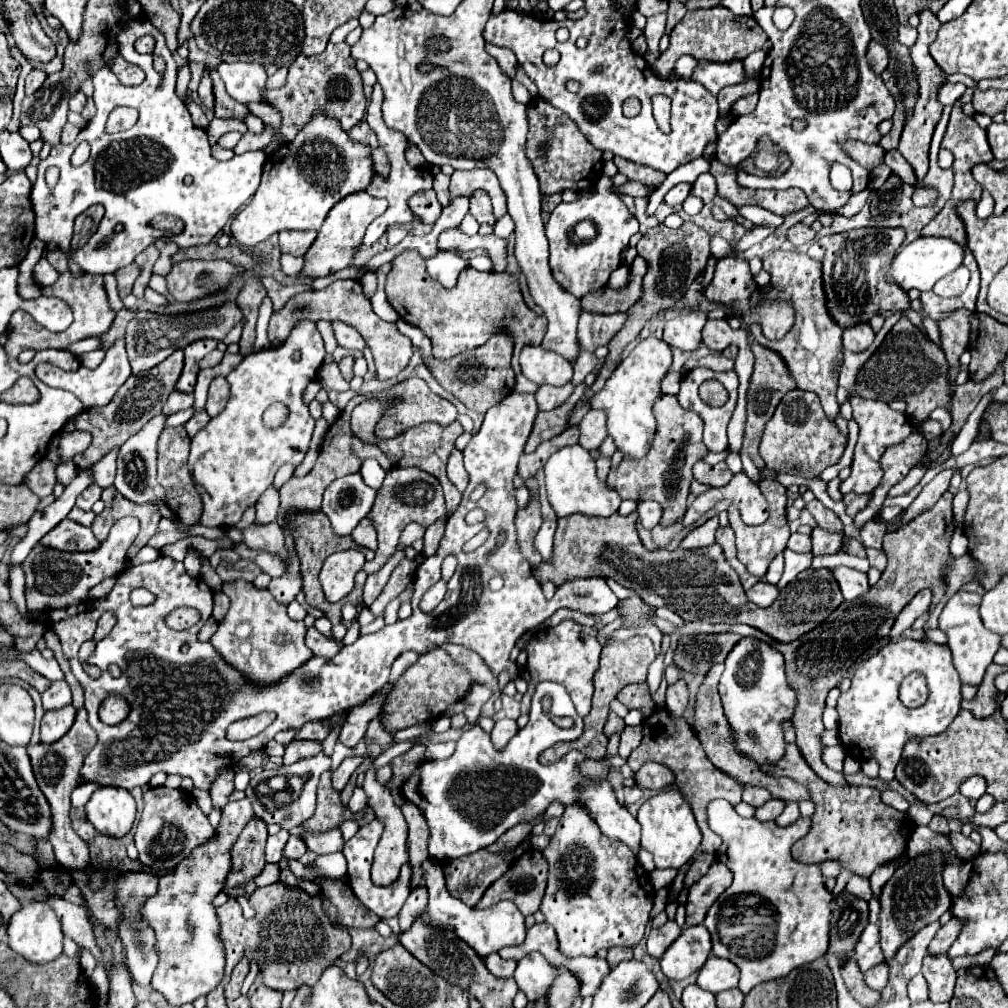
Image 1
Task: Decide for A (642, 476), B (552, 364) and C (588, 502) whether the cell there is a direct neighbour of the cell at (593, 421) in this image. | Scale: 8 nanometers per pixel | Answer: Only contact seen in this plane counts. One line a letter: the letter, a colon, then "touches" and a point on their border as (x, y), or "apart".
A: apart
B: apart
C: touches (584, 447)

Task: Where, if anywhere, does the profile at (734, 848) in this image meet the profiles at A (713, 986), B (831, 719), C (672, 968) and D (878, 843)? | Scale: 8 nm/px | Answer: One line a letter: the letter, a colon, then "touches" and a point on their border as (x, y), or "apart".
A: touches (733, 962)
B: apart
C: touches (710, 936)
D: touches (796, 842)

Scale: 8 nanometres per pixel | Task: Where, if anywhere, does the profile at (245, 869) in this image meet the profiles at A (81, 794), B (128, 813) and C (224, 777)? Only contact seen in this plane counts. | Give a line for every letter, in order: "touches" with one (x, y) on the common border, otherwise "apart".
A: apart
B: apart
C: apart

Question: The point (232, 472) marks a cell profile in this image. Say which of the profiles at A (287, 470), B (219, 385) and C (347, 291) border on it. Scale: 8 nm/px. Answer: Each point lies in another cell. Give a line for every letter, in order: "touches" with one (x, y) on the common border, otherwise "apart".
A: touches (280, 466)
B: touches (227, 399)
C: touches (293, 329)

